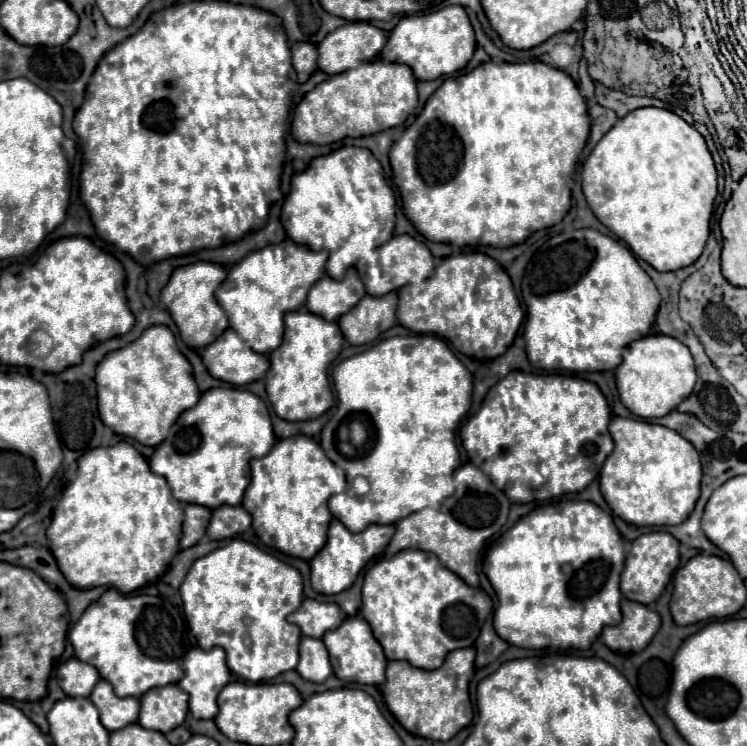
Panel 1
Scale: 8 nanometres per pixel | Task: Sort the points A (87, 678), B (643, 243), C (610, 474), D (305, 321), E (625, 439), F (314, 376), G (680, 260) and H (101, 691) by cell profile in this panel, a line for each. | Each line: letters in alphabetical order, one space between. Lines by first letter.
A
B G
C E
D F
H

